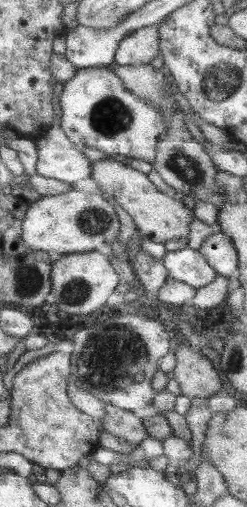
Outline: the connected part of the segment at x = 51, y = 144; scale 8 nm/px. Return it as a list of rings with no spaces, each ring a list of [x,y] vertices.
[[[59,81],[59,84],[55,86],[55,92],[53,92],[53,98],[55,98],[55,122],[53,122],[53,126],[51,126],[50,130],[45,132],[45,135],[41,136],[36,143],[36,148],[38,149],[36,172],[41,176],[72,185],[77,184],[77,182],[81,182],[81,180],[92,178],[93,155],[86,150],[79,152],[79,150],[77,150],[77,146],[67,138],[65,132],[62,130],[62,110],[60,104],[60,93],[62,89],[63,84]]]

